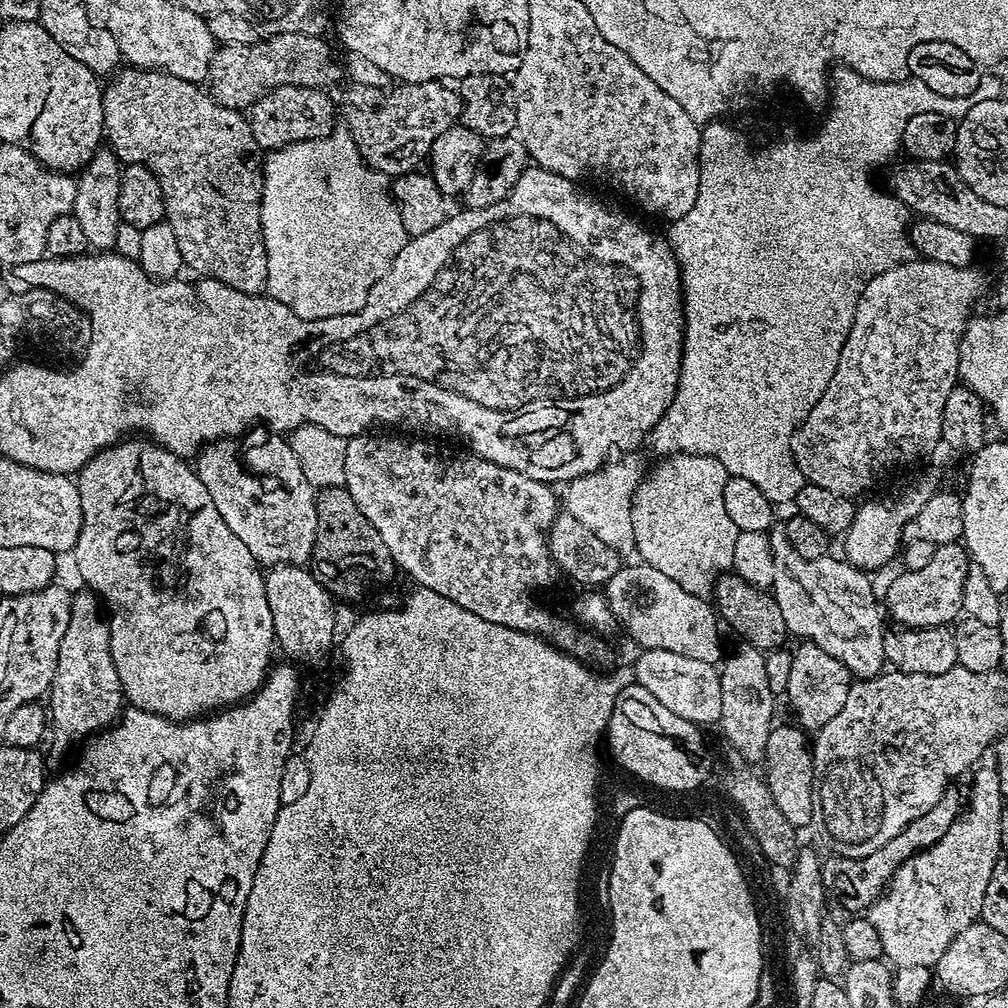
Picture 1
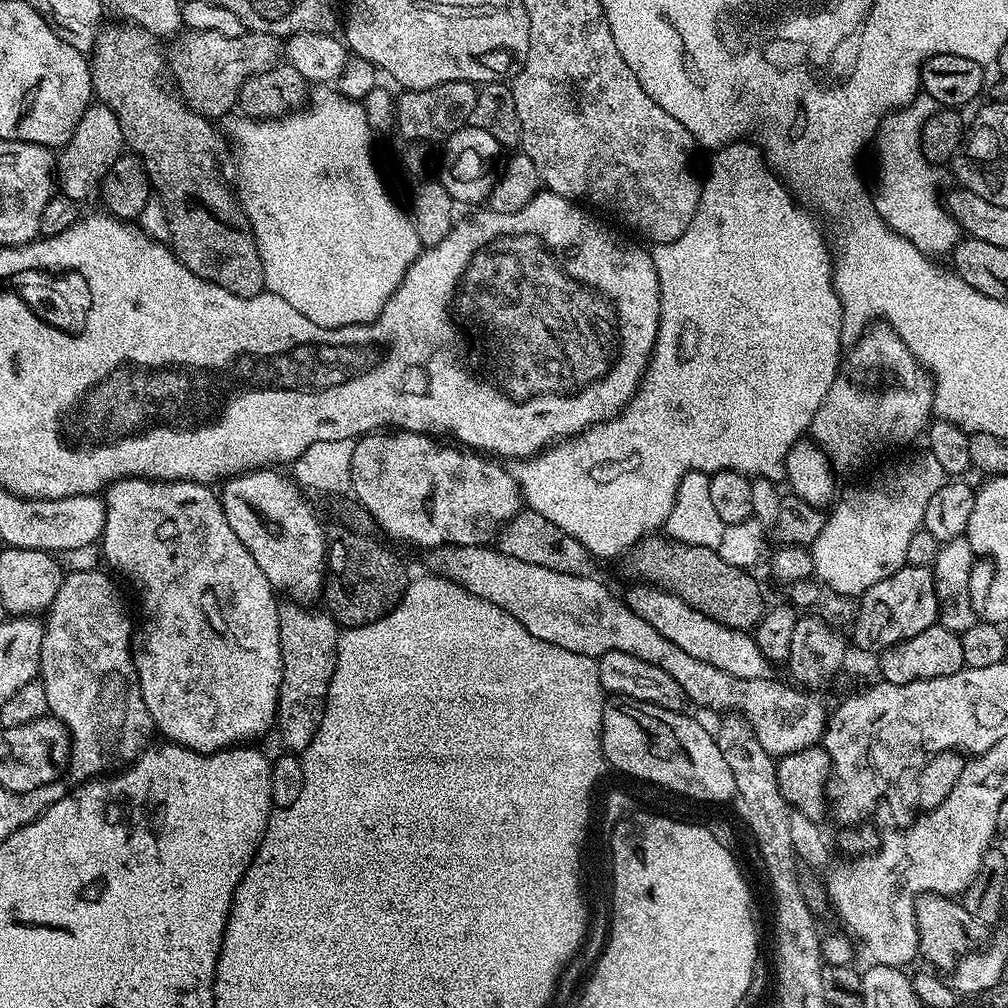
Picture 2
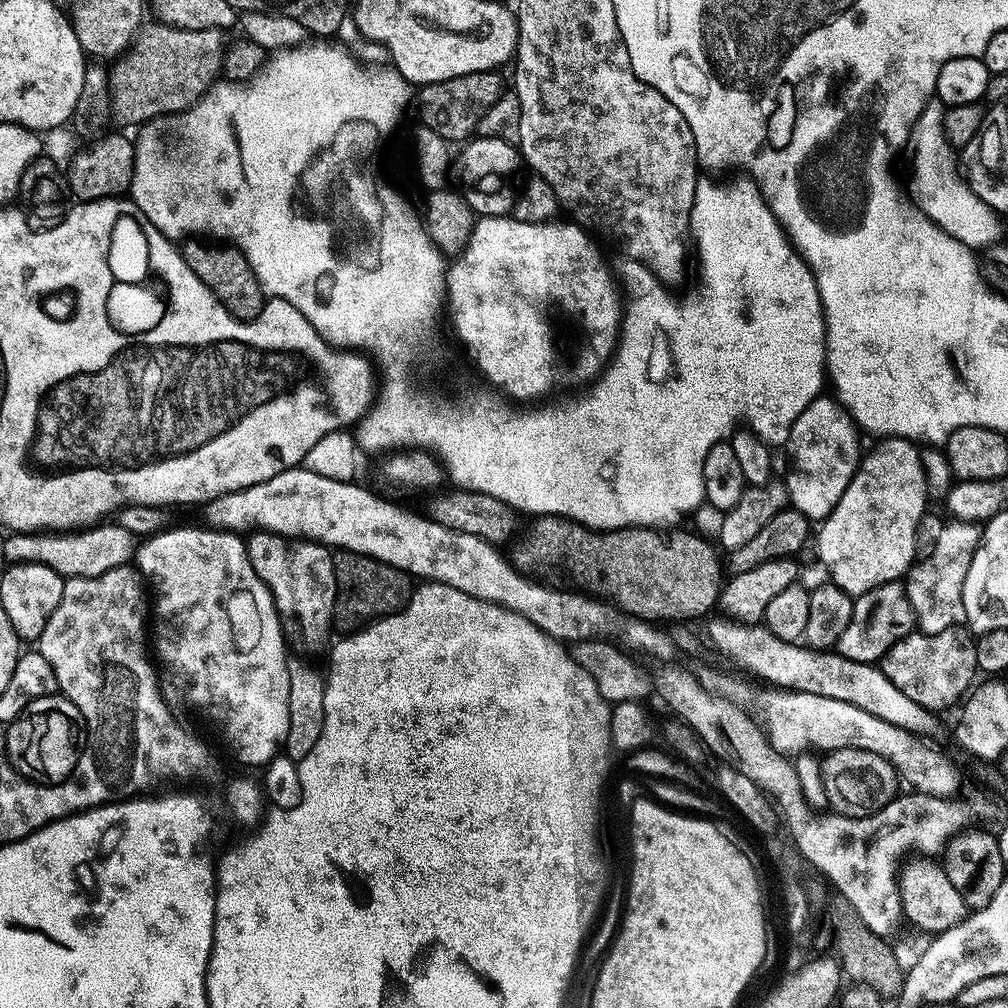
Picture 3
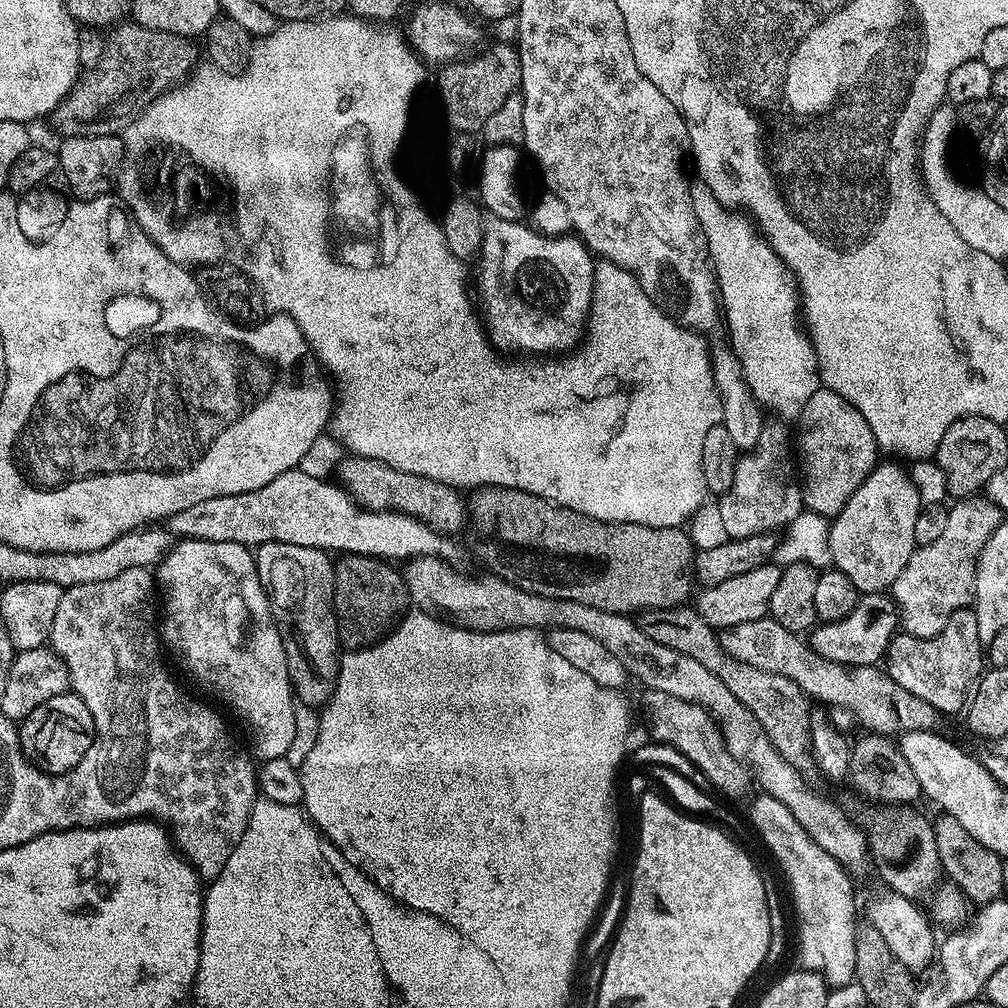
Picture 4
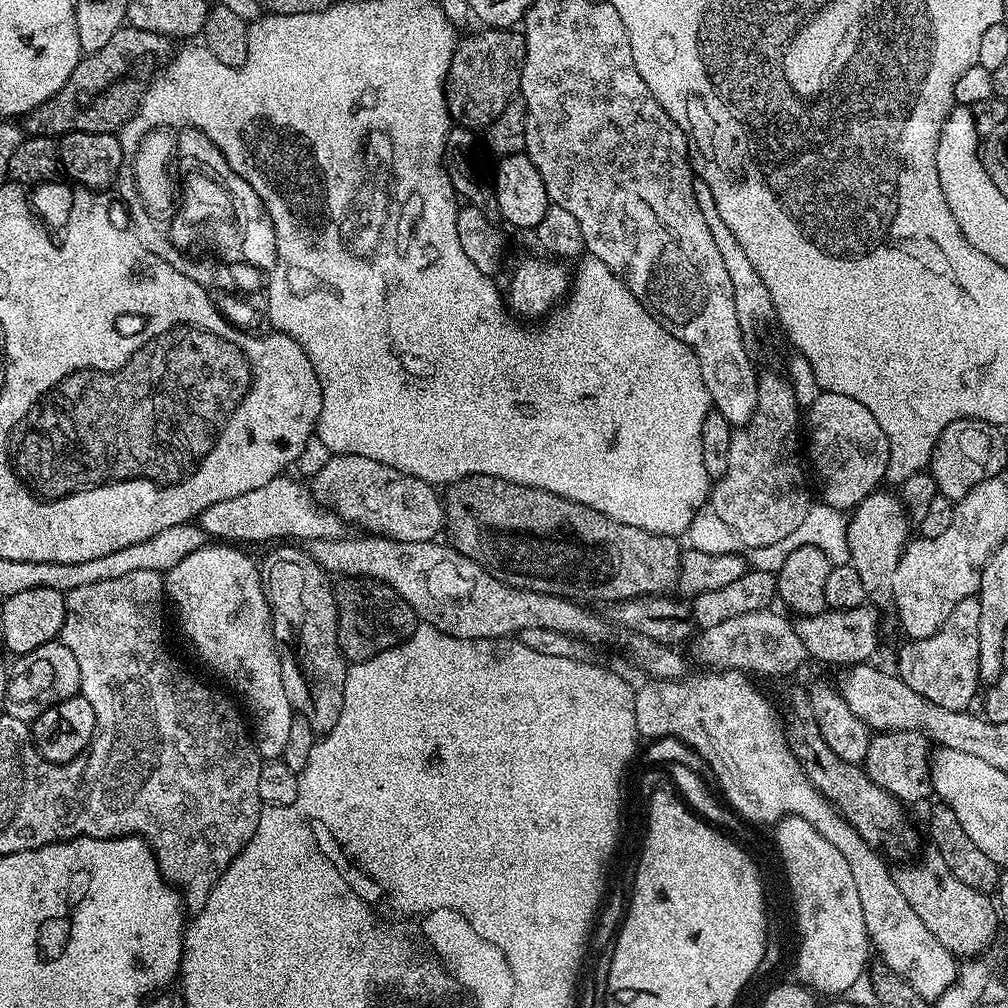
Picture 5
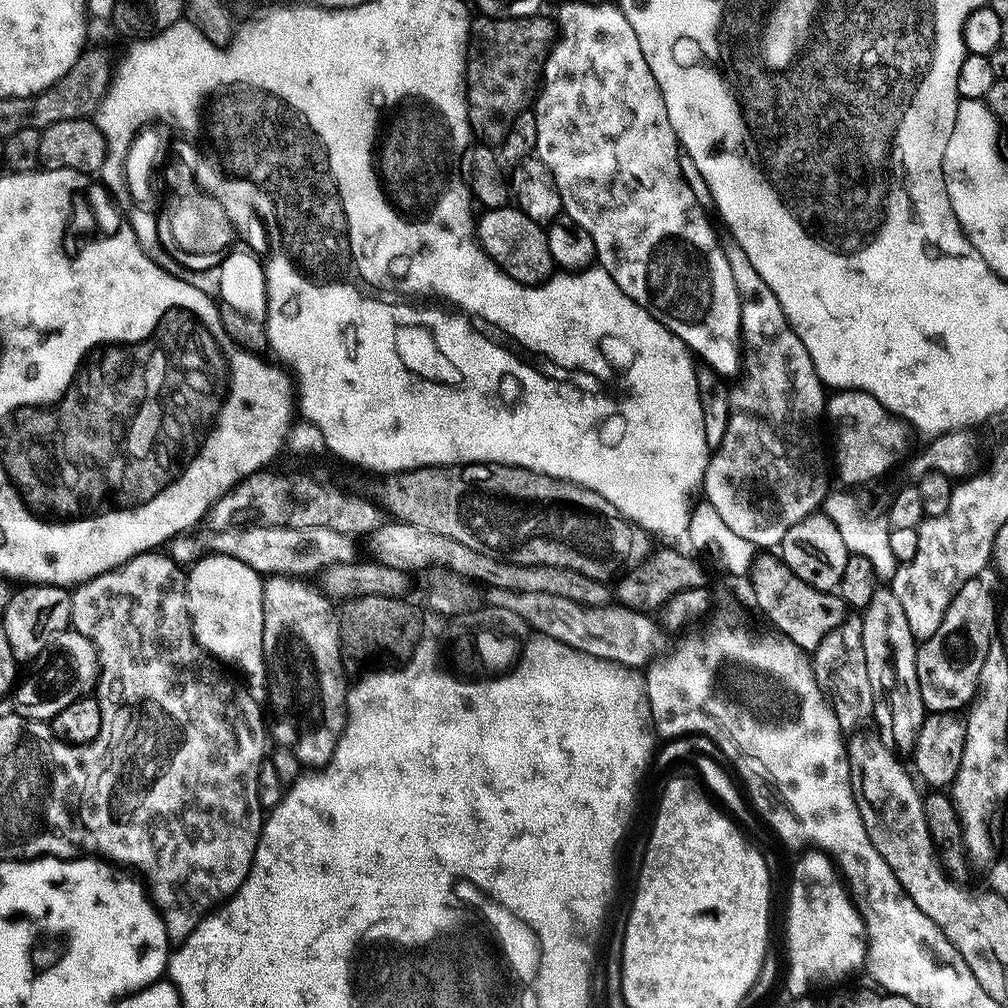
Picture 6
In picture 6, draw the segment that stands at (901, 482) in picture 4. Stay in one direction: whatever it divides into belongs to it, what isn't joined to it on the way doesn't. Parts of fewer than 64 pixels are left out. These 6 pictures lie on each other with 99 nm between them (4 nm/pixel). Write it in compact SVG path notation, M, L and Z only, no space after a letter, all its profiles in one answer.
M878 586L874 598L862 610L862 647L866 653L866 675L870 677L870 690L874 694L872 720L880 740L893 749L909 749L916 741L916 734L926 709L918 686L916 674L916 650L918 641L910 634L902 602L891 587Z

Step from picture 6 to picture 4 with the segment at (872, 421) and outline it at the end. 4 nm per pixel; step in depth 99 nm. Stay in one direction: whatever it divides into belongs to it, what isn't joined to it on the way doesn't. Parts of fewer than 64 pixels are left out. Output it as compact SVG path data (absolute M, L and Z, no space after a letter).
M821 386L806 402L806 406L800 411L798 419L795 421L796 444L794 440L794 452L800 455L800 464L798 460L798 483L800 485L800 494L804 499L804 508L814 514L822 515L827 518L834 518L846 506L850 494L862 486L862 482L871 474L878 463L878 445L870 426L866 426L866 418L846 402L834 390Z

